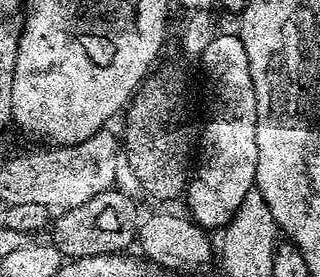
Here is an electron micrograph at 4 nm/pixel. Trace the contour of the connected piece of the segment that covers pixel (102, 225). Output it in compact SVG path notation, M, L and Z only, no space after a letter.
M110 190L91 198L91 202L83 202L83 206L66 208L61 216L52 221L51 242L61 252L62 257L79 256L111 256L126 251L129 243L139 236L138 201L119 191Z

